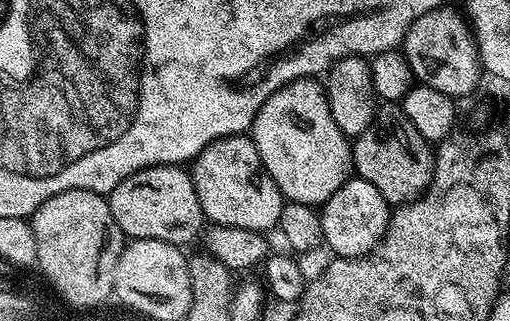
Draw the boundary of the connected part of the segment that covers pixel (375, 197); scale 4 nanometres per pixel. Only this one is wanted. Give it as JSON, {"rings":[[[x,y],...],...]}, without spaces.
{"rings":[[[358,178],[346,180],[341,190],[337,190],[337,194],[333,194],[322,205],[323,243],[328,249],[331,247],[339,258],[365,256],[379,245],[391,213],[392,209],[387,200],[381,198],[377,186],[369,186],[369,182]]]}

